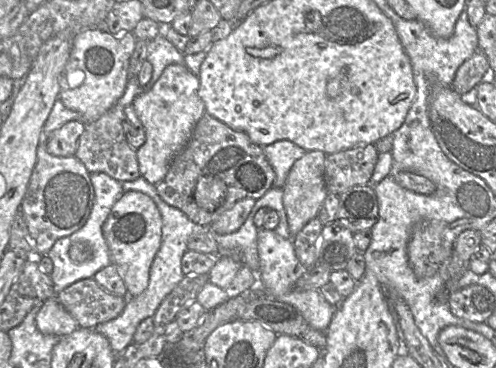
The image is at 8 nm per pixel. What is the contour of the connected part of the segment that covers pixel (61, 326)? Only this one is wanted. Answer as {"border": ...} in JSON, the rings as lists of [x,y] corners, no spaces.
{"border":[[[57,297],[45,300],[35,317],[35,323],[42,334],[58,337],[69,335],[79,328],[77,321],[62,306]]]}

